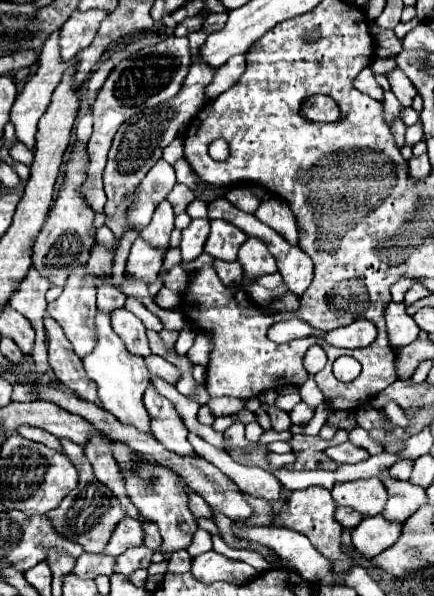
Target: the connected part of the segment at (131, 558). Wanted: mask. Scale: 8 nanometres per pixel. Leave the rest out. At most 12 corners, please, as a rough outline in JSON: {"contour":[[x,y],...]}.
{"contour":[[144,545],[116,557],[114,571],[130,575],[152,563],[154,551]]}

